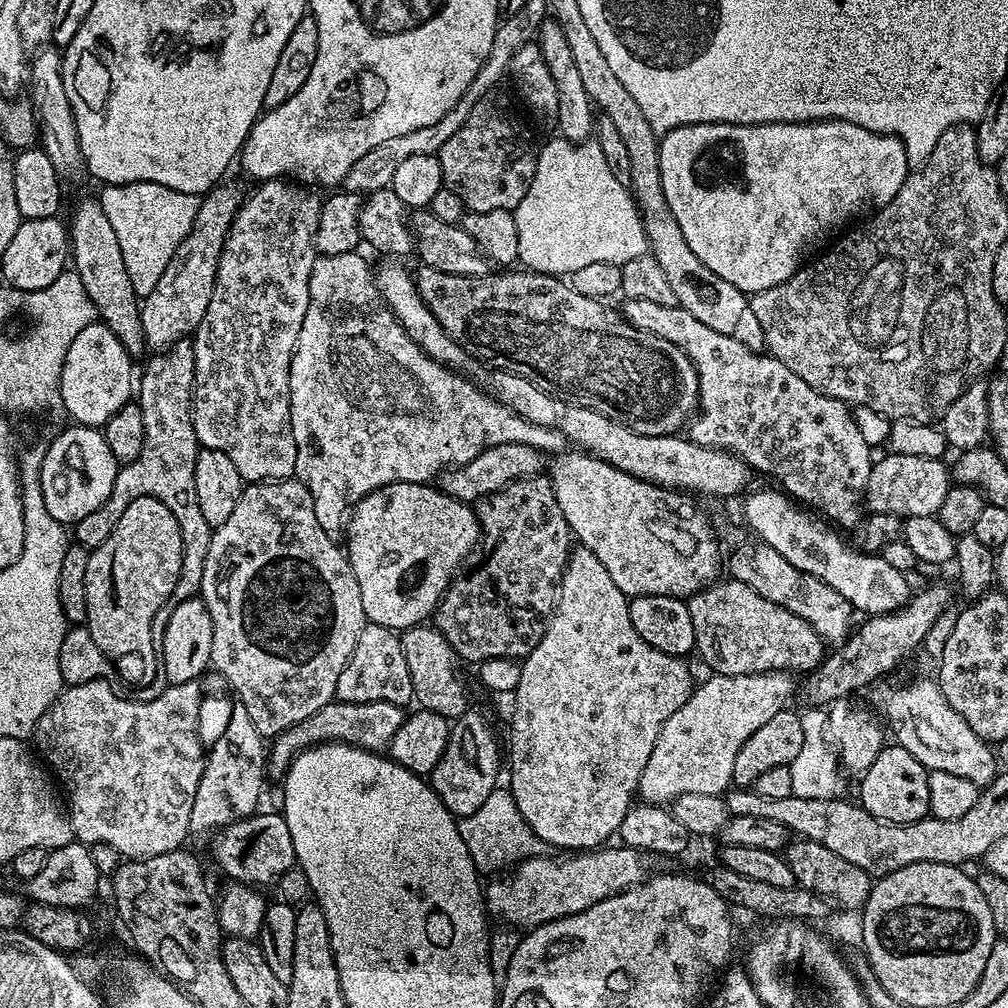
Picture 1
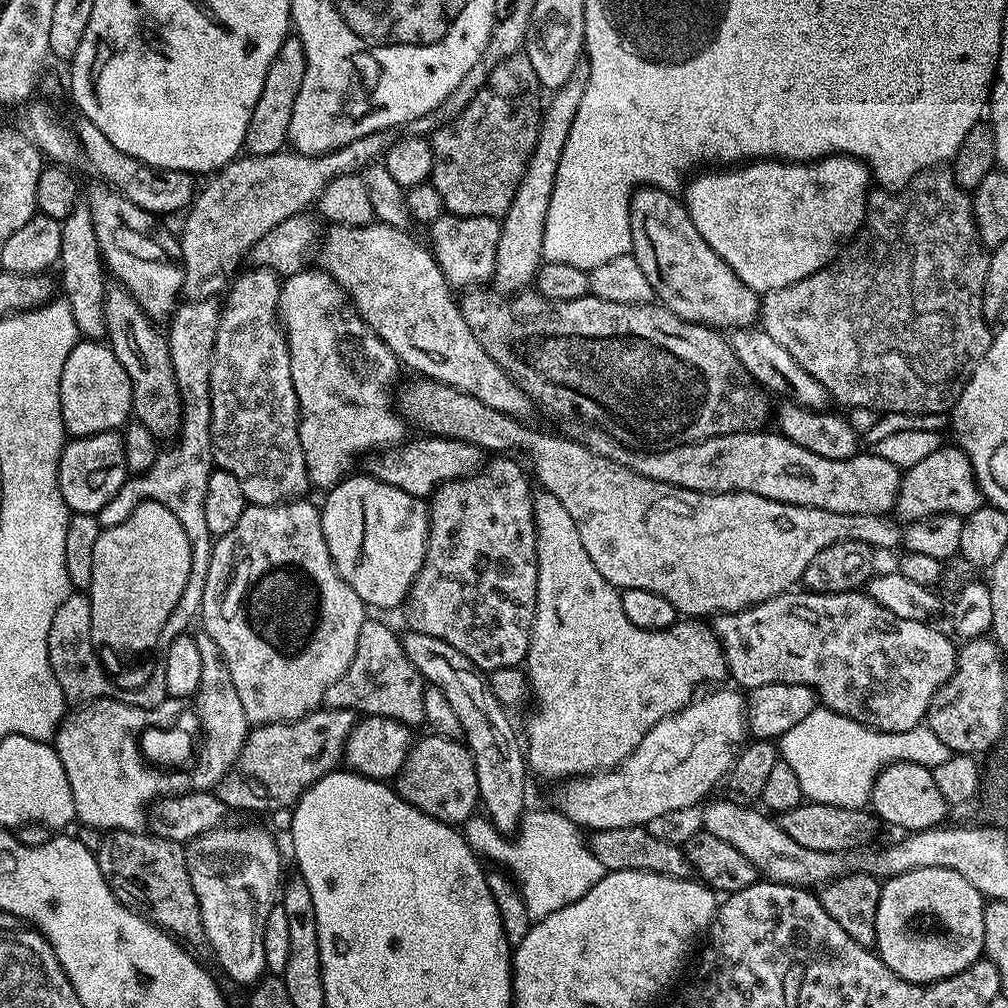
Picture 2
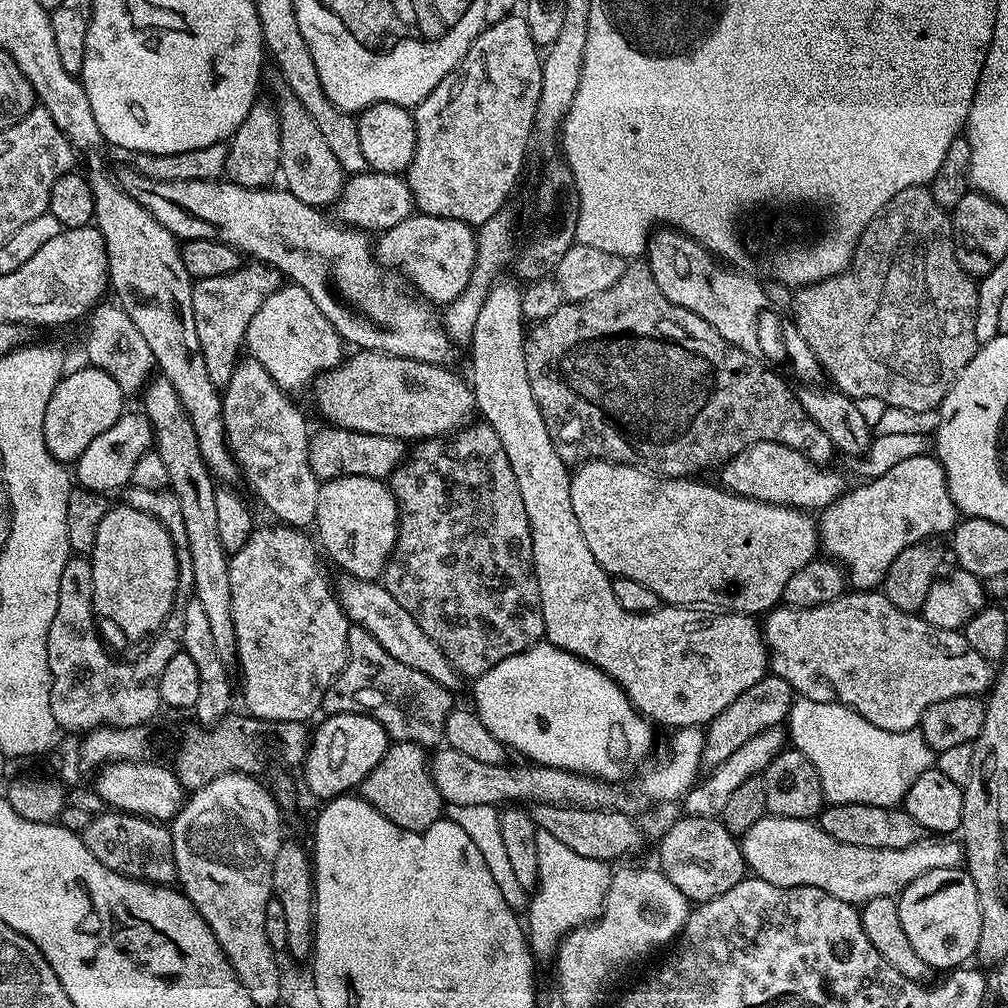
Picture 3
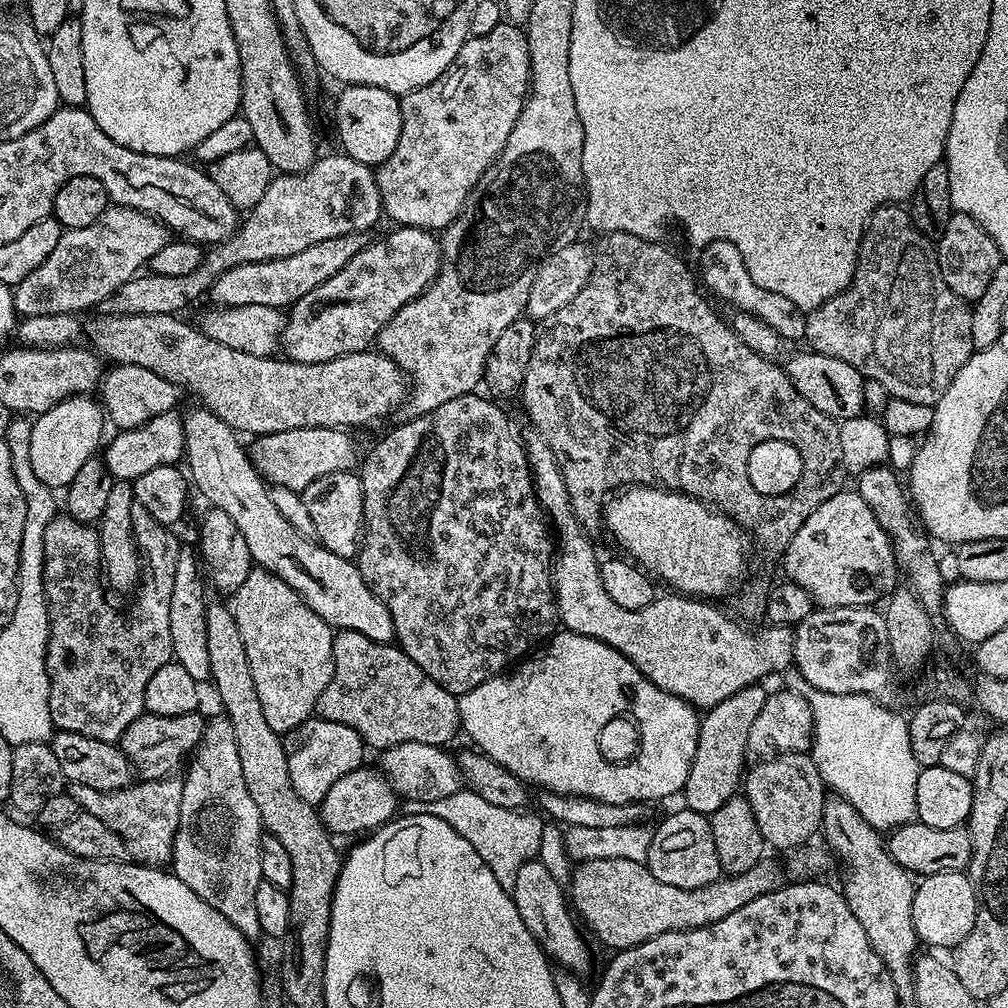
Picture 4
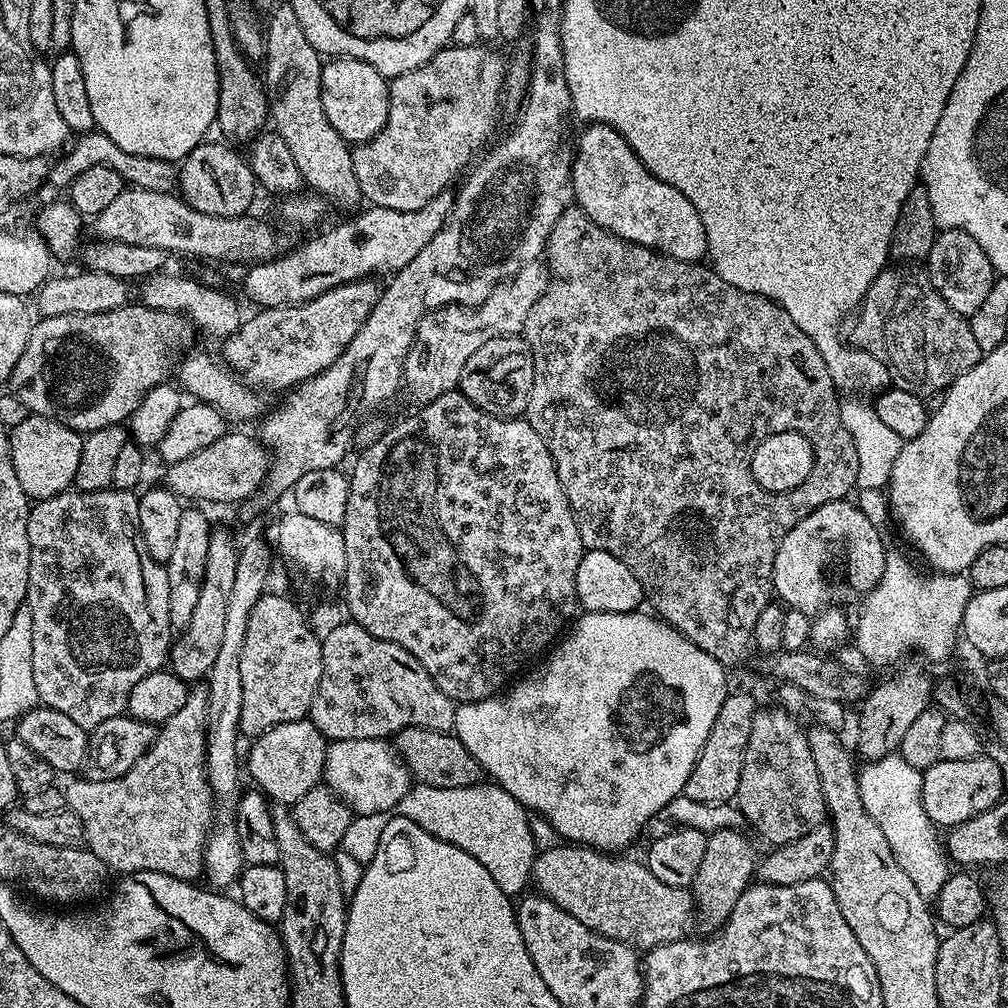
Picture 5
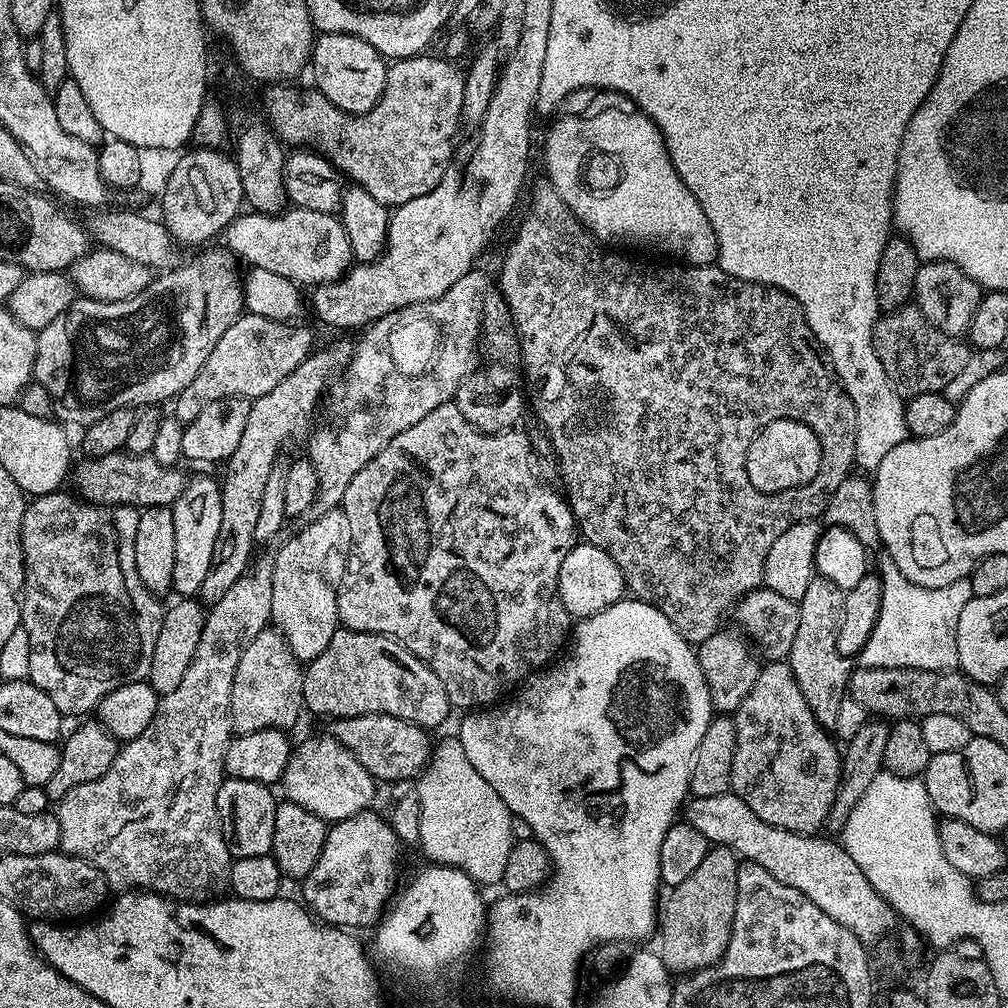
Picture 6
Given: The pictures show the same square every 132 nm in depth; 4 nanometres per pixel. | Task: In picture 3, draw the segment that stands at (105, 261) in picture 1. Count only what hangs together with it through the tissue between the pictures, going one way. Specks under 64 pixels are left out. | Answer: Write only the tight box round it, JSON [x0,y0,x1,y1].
[142,374,237,666]

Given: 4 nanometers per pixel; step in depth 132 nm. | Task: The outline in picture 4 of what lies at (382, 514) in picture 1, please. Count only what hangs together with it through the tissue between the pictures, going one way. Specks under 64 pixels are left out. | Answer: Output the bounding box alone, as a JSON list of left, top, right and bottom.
[302,470,364,557]

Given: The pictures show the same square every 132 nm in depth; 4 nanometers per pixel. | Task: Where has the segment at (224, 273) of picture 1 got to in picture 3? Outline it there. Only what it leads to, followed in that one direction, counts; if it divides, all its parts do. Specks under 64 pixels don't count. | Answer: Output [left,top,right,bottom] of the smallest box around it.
[222,358,321,530]

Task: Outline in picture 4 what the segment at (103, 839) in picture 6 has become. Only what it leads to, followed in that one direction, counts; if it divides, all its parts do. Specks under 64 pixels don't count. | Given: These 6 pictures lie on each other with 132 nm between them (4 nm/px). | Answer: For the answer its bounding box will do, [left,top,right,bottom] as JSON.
[67,776,183,867]

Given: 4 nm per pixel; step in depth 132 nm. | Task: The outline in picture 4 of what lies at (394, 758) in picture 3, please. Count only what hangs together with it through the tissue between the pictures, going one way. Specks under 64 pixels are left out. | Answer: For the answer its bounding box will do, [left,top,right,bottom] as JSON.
[318,766,398,836]

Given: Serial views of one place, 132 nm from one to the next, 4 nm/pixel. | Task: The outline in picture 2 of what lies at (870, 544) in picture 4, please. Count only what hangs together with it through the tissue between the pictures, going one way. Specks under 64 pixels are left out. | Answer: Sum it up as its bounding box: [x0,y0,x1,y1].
[895,446,985,521]

